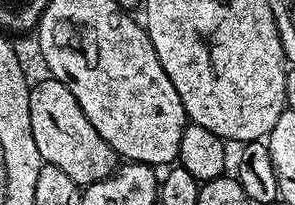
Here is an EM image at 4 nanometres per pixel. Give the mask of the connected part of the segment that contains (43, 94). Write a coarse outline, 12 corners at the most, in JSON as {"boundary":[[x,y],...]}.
{"boundary":[[49,77],[29,93],[29,124],[43,162],[80,185],[120,157],[71,90]]}

